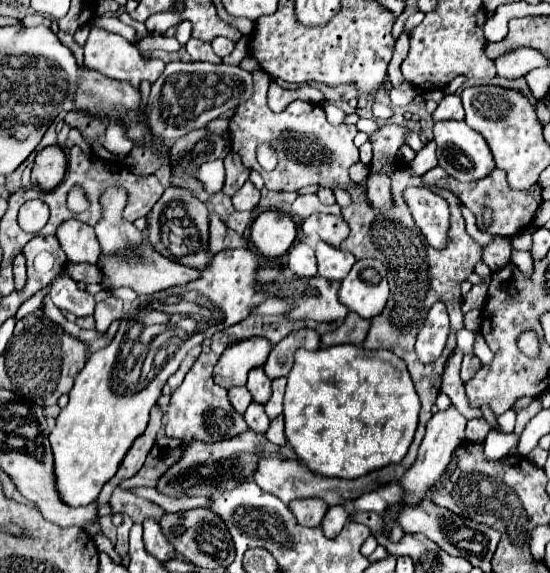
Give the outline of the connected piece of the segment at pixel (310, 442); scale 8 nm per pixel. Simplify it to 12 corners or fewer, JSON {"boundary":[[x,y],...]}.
{"boundary":[[298,349],[282,414],[312,473],[402,461],[420,401],[390,351]]}

